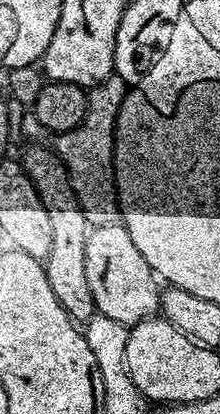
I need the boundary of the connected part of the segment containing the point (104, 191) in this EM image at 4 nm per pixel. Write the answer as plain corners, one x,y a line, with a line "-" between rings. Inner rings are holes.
116,74
108,76
103,83
92,89
87,96
85,137
81,140
81,128
72,128
70,132
60,133
56,137
56,151
69,171
69,181
77,191
77,200
85,212
86,220
94,225
108,224
118,215
119,193
115,187
115,169
113,167
113,142
115,139
115,121
125,101
127,85

